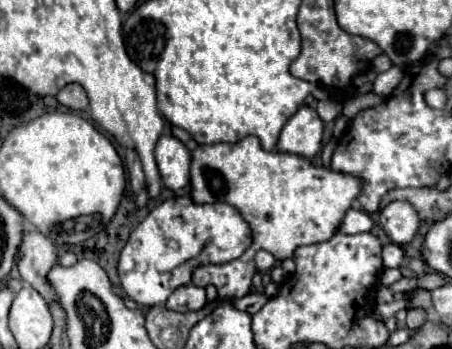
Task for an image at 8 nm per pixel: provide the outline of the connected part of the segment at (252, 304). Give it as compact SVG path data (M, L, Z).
M251 293L251 295L247 295L247 297L233 299L233 303L237 305L237 309L255 315L255 313L267 303L267 297L265 297L265 295L259 295L259 293Z

